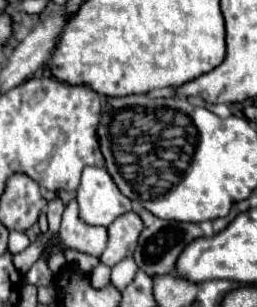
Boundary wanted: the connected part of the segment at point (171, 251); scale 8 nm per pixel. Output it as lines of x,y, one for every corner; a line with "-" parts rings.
135,203
133,209
141,215
143,223
145,223
145,229
139,237
139,245
135,249
135,263
141,271
145,271
149,277
157,277
157,275
167,275
167,273
173,273
175,271
175,265
177,265
177,259
179,255
183,253
183,249
193,243
195,239
203,237
203,231
199,229
197,223
181,223
181,221
165,221
165,219
159,219
155,217
151,211
147,211
143,205

